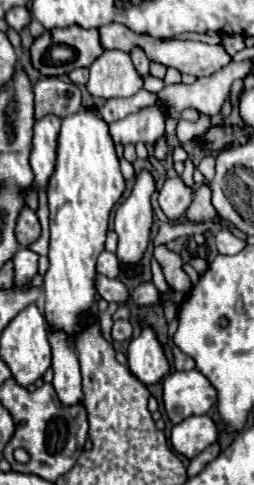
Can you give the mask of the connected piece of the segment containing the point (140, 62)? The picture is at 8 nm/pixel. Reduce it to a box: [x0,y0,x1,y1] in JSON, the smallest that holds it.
[130,49,150,77]

